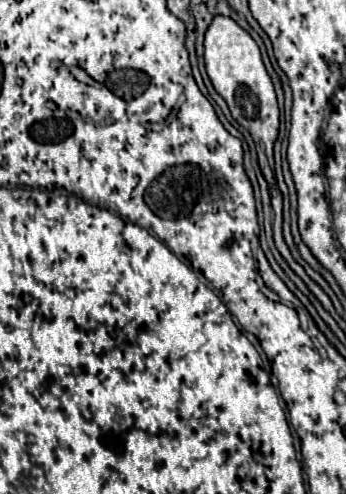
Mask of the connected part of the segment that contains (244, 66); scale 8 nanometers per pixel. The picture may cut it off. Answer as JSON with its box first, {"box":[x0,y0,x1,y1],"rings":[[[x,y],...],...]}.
{"box":[205,16,279,168],"rings":[[[215,16],[205,34],[205,68],[213,88],[227,102],[233,118],[249,130],[255,142],[260,167],[274,168],[273,147],[279,130],[279,106],[271,76],[265,70],[255,40],[235,20],[227,16]]]}

